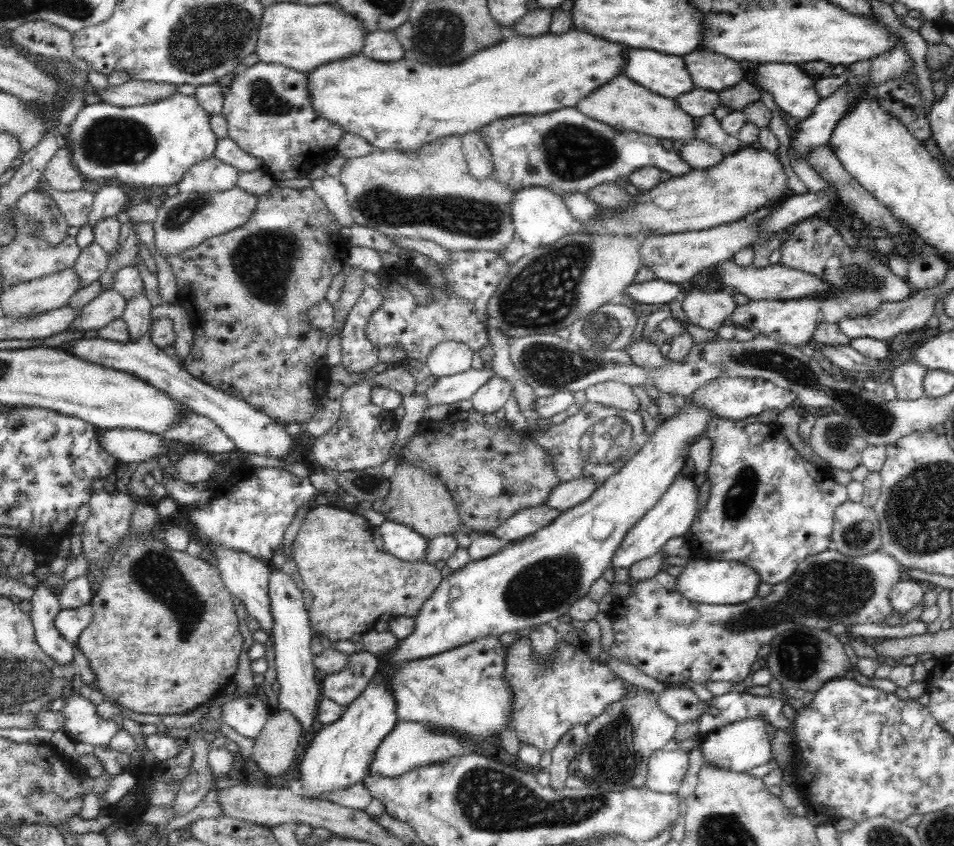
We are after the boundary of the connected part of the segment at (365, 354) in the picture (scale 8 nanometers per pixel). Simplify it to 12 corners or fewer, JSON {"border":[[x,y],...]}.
{"border":[[367,286],[341,326],[341,363],[352,372],[378,364],[367,326],[384,297]]}

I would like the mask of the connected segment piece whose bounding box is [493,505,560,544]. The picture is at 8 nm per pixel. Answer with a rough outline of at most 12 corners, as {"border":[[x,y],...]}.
{"border":[[546,505],[507,518],[493,534],[510,544],[544,528],[560,511]]}

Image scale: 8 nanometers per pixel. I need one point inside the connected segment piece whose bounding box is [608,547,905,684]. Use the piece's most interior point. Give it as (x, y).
(668, 638)

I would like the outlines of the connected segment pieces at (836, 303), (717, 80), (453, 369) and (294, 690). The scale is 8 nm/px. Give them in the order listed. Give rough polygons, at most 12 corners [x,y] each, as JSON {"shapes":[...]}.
{"shapes":[[[820,215],[781,265],[827,280],[827,299],[748,301],[724,321],[800,347],[836,323],[911,297],[908,283]],[[702,50],[682,59],[694,88],[717,93],[747,68]],[[446,340],[426,356],[432,376],[443,378],[470,370],[473,350]],[[273,568],[273,649],[281,711],[316,722],[309,614],[291,576]]]}

